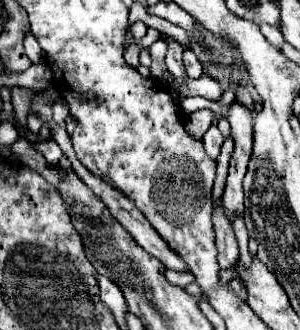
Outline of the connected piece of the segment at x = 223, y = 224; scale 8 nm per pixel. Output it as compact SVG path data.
M221 200L213 212L213 226L215 226L215 234L217 234L217 250L219 250L219 266L221 268L231 268L237 258L239 258L239 248L237 248L237 240L235 234L231 230L229 220L225 220L225 212L221 212Z

